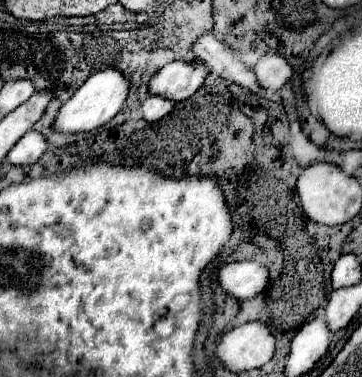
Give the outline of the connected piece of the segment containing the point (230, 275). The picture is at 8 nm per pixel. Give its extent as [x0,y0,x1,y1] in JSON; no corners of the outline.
[218,260,268,300]

